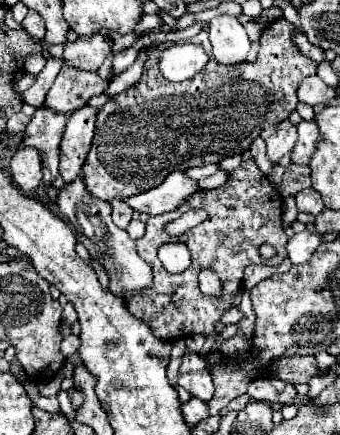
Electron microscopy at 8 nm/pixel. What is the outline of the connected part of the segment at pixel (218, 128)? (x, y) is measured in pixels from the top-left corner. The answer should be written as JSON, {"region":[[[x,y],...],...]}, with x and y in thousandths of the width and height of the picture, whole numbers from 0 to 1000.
{"region":[[[818,44],[788,67],[776,67],[747,145],[647,149],[618,136],[594,168],[535,191],[488,186],[465,159],[465,131],[482,103],[459,103],[453,113],[441,113],[424,140],[418,182],[365,214],[329,223],[288,255],[271,338],[241,384],[259,439],[306,462],[371,457],[382,448],[418,444],[424,434],[471,425],[471,416],[482,416],[482,407],[518,389],[547,393],[576,379],[647,375],[659,361],[706,356],[765,310],[765,297],[847,274],[847,264],[876,241],[871,209],[888,182],[906,172],[929,172],[929,140],[894,131],[876,117],[876,108],[853,90],[853,67],[859,53],[847,53],[841,44]]]}

